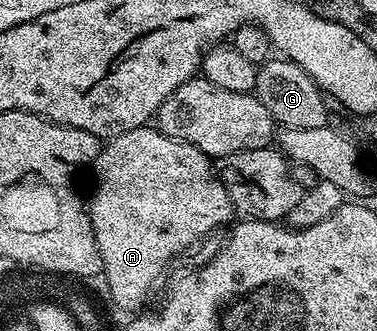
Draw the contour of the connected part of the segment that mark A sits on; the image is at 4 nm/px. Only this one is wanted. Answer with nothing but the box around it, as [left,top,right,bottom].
[88,126,235,314]

